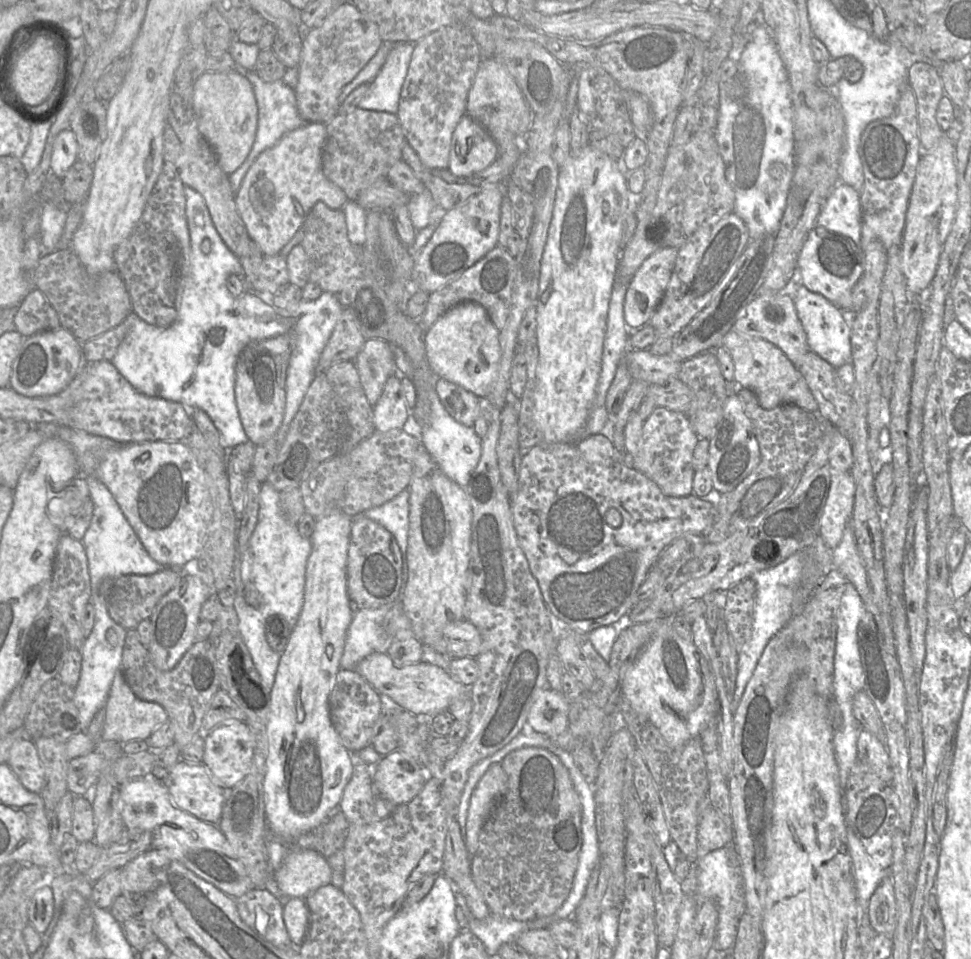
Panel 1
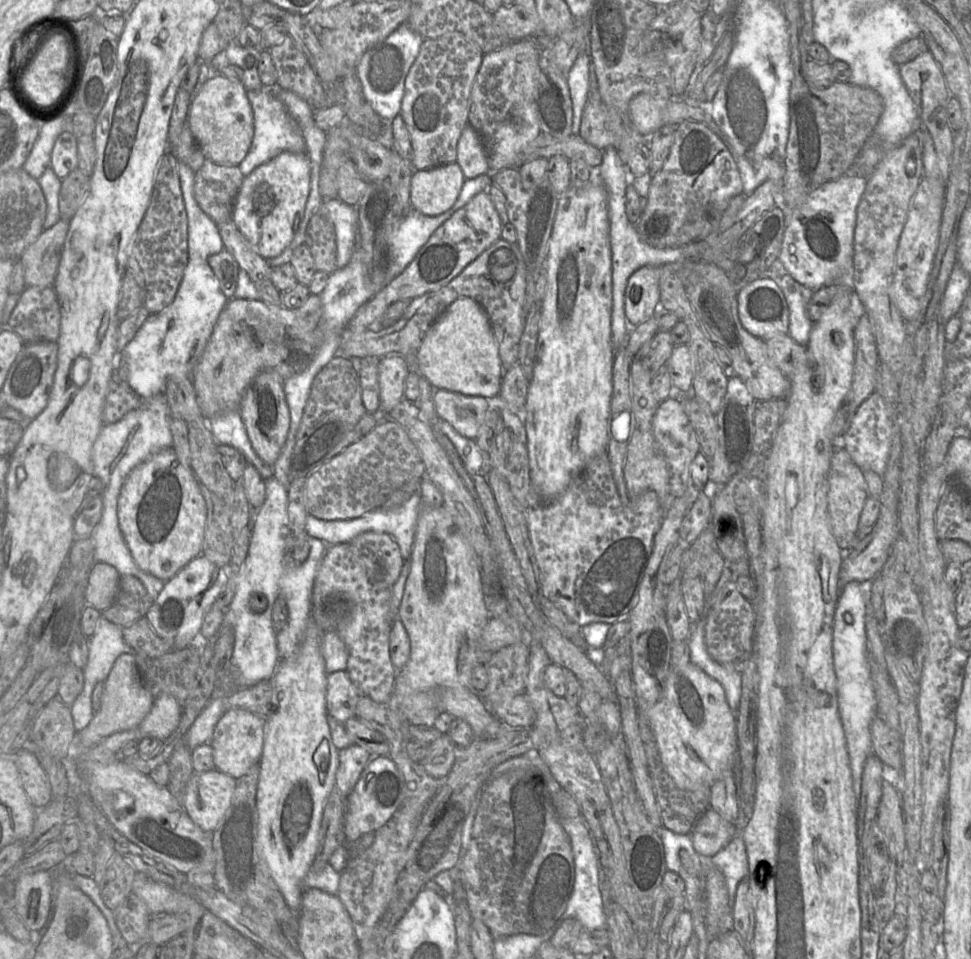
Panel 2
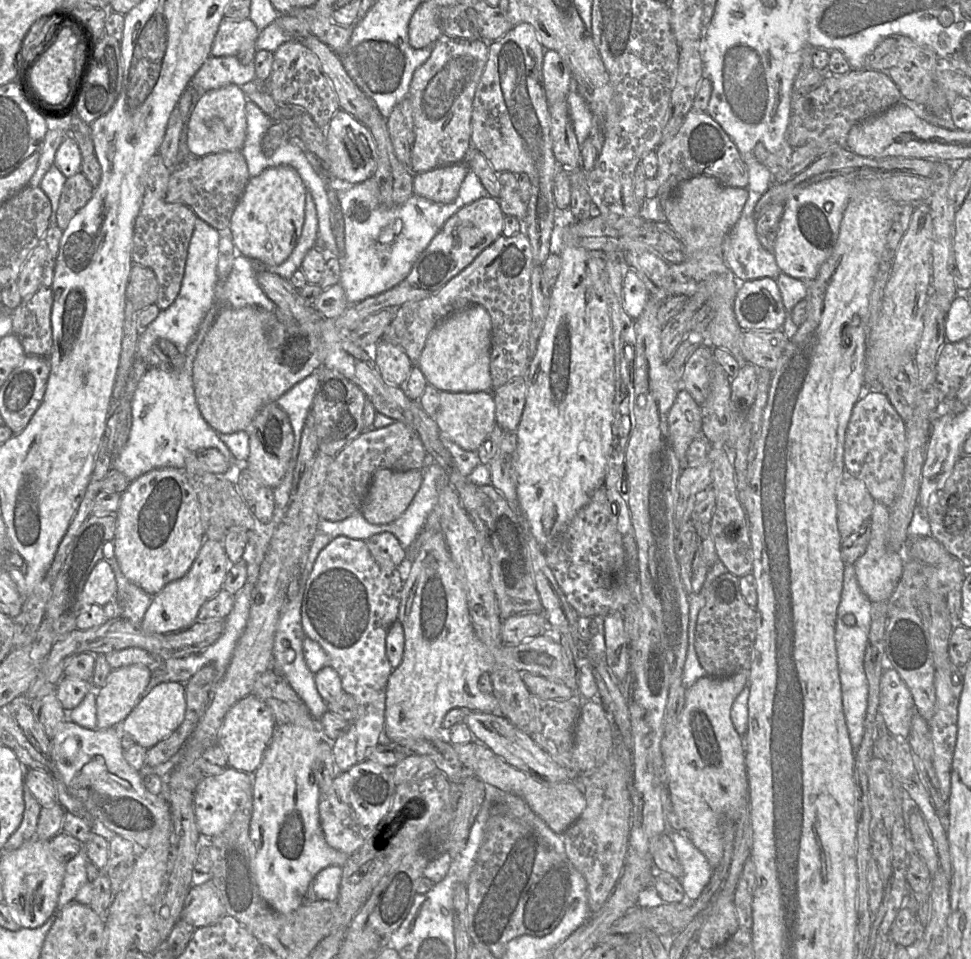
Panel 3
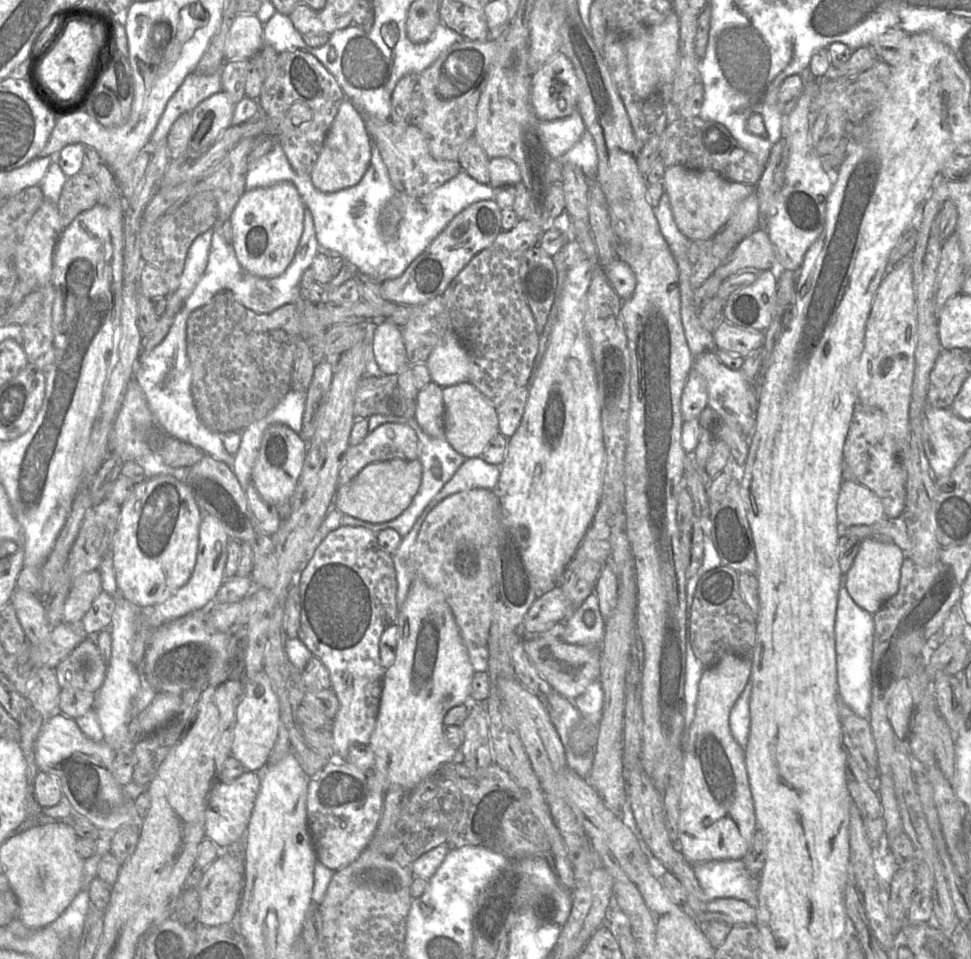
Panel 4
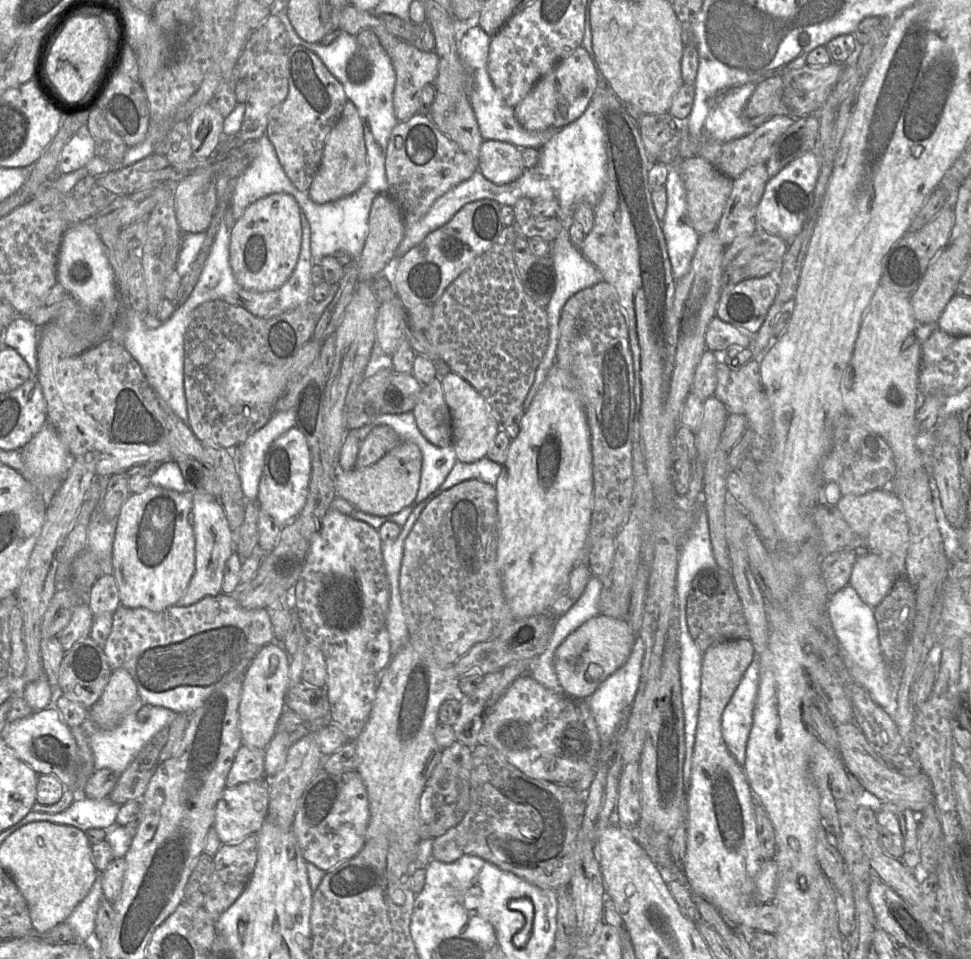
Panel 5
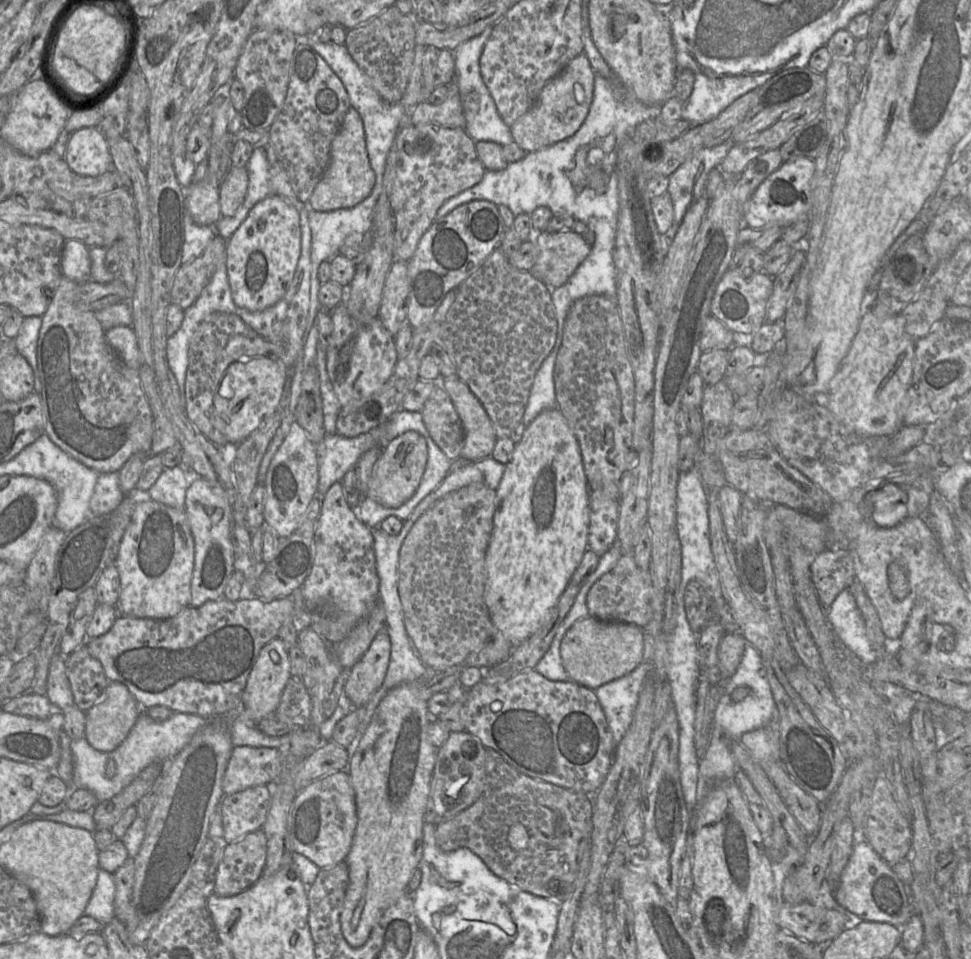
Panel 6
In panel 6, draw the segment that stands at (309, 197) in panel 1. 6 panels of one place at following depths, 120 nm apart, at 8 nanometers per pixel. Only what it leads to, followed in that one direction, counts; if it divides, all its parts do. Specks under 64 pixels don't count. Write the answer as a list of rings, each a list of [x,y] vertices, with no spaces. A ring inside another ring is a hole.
[[[279,195],[258,202],[226,243],[226,265],[234,303],[261,311],[278,302],[293,280],[301,253],[300,212]]]

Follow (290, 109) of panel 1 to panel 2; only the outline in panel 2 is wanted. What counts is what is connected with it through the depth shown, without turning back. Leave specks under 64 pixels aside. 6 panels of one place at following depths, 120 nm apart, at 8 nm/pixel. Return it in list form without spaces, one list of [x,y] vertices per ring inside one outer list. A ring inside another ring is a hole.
[[[262,86],[257,90],[247,90],[247,98],[253,110],[254,135],[247,155],[239,164],[240,171],[245,177],[282,152],[305,152],[305,141],[298,123],[283,102],[277,98],[272,88]]]

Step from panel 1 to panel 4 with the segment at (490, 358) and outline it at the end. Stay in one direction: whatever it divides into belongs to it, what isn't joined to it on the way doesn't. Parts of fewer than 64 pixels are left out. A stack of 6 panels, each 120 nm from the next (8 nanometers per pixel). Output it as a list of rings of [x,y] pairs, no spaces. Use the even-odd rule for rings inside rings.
[[[445,334],[430,353],[426,365],[431,380],[440,387],[469,382],[470,359],[454,334]]]

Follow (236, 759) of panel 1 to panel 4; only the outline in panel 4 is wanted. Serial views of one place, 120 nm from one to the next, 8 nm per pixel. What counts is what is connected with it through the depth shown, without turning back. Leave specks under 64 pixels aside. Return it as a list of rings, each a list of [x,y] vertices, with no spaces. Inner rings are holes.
[[[264,670],[259,671],[247,684],[244,694],[236,708],[231,755],[240,761],[247,771],[261,772],[276,742],[279,729],[279,701],[271,681]]]

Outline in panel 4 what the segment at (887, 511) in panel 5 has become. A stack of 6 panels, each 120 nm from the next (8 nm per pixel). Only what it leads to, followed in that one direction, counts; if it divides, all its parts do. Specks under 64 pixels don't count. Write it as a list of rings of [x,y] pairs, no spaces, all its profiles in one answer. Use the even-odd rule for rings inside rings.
[[[856,480],[843,481],[837,499],[841,527],[872,525],[889,518],[879,496]]]

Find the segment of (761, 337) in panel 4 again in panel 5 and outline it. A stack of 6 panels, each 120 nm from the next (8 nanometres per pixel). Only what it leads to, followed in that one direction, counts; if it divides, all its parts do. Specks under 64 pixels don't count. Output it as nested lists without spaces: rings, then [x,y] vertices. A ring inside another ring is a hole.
[[[713,317],[705,335],[706,348],[712,352],[722,352],[727,348],[749,348],[750,338],[732,325]]]

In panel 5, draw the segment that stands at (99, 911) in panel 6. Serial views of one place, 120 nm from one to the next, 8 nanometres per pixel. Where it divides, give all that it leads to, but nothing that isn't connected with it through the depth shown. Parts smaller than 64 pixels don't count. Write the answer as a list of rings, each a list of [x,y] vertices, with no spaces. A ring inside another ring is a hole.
[[[98,874],[86,897],[76,906],[66,920],[66,923],[76,932],[77,940],[75,941],[90,942],[94,937],[95,919],[102,897],[102,880]]]

